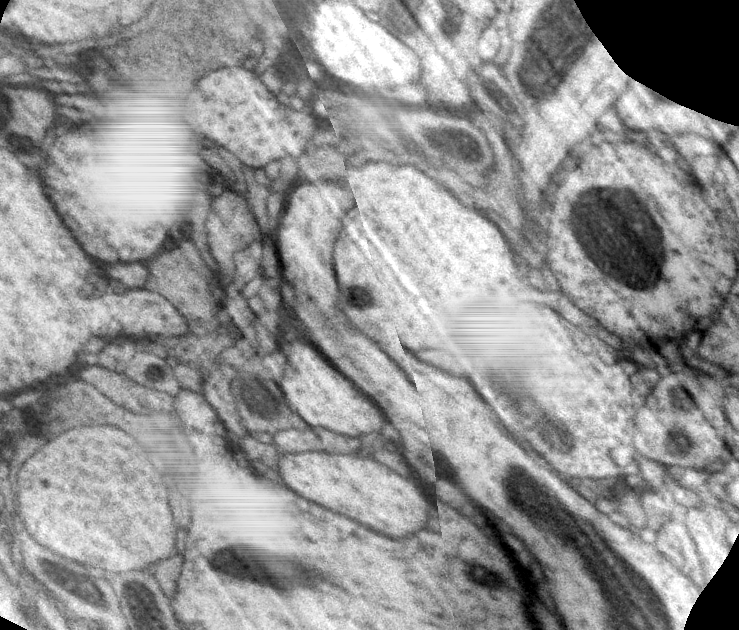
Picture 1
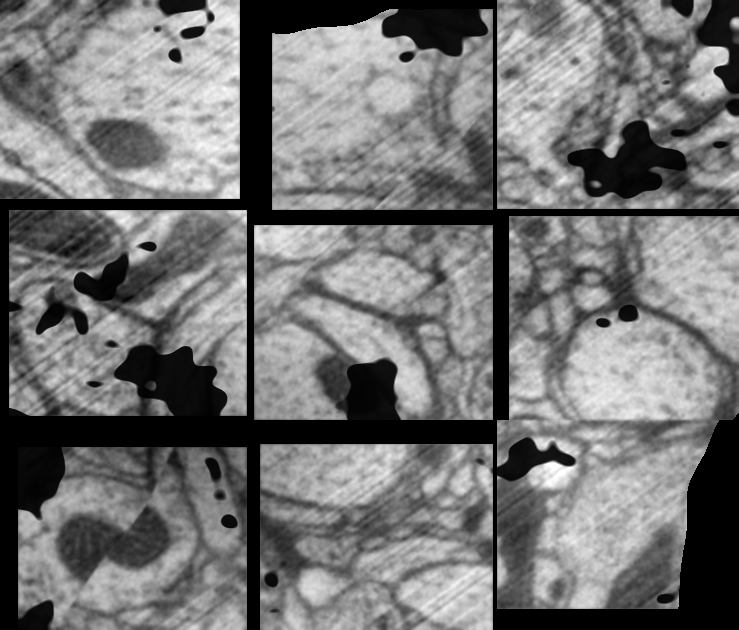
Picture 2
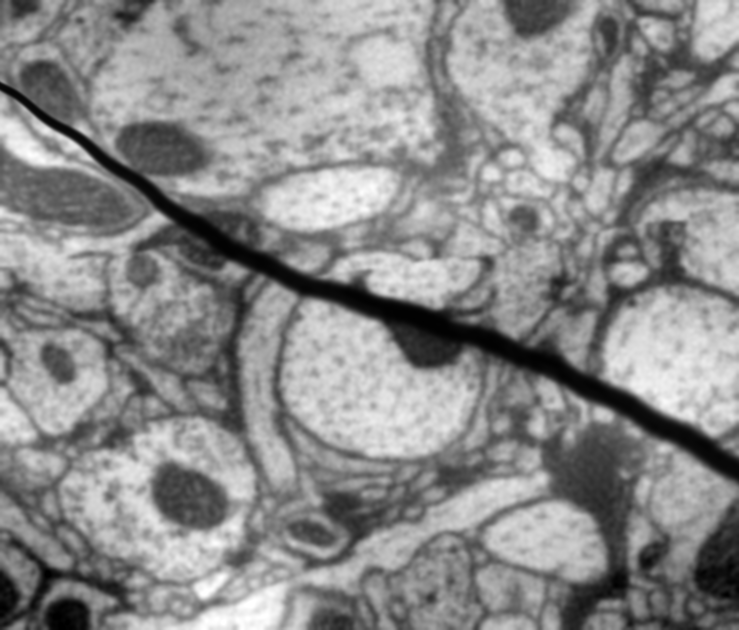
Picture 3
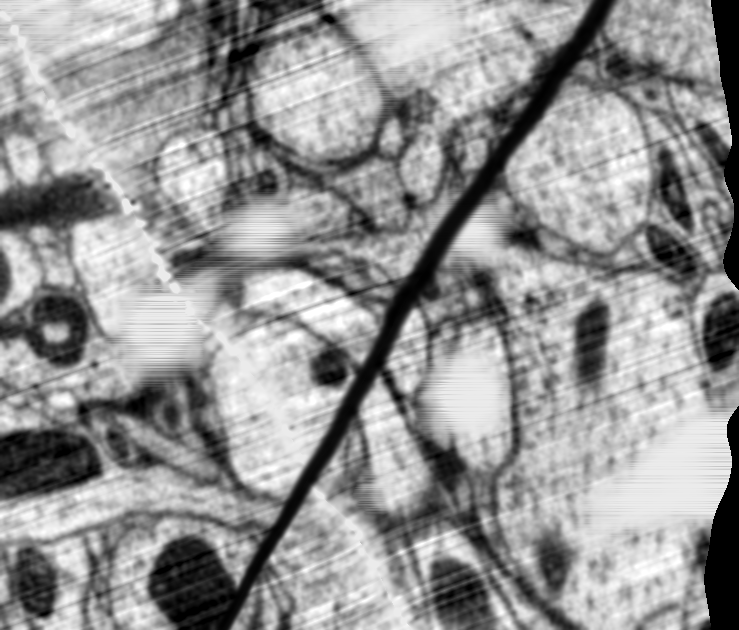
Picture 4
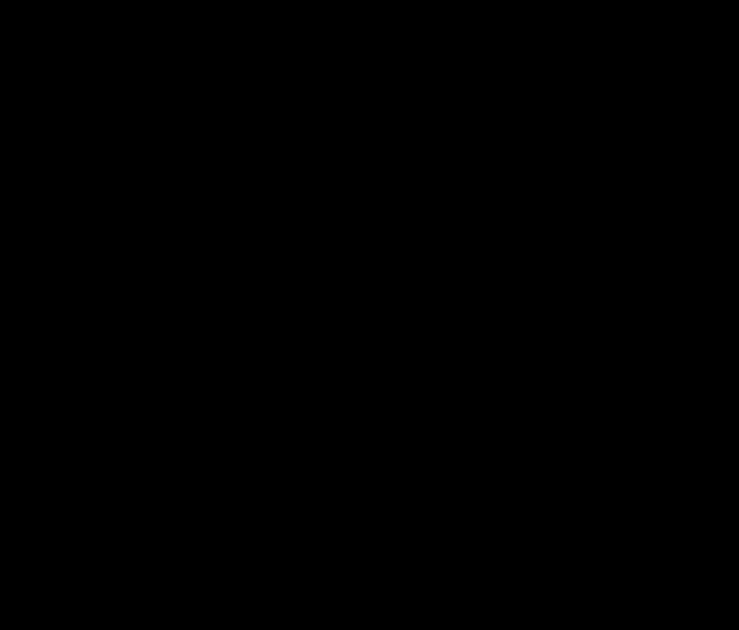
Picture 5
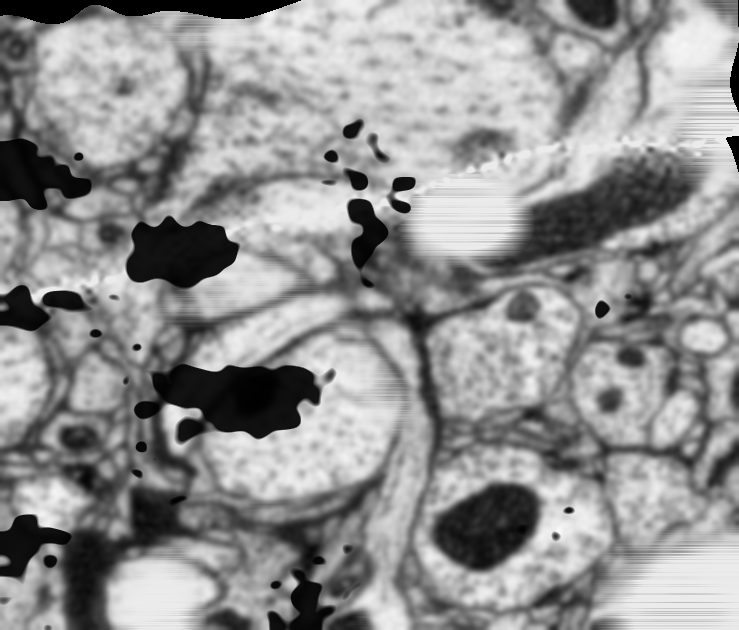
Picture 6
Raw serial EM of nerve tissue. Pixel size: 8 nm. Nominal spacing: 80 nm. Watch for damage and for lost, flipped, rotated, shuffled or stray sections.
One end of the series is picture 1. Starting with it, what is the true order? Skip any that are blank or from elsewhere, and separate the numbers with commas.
1, 4, 6, 2, 3

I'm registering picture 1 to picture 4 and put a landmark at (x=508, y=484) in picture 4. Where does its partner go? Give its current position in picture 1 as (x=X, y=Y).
(x=419, y=536)

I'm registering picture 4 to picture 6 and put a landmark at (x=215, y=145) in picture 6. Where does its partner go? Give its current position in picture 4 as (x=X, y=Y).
(x=529, y=275)

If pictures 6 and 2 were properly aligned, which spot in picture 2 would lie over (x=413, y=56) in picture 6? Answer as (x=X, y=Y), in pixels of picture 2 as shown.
(x=189, y=48)

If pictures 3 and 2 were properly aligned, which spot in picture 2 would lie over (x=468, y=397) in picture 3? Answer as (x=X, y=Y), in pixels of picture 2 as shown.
(x=396, y=463)

